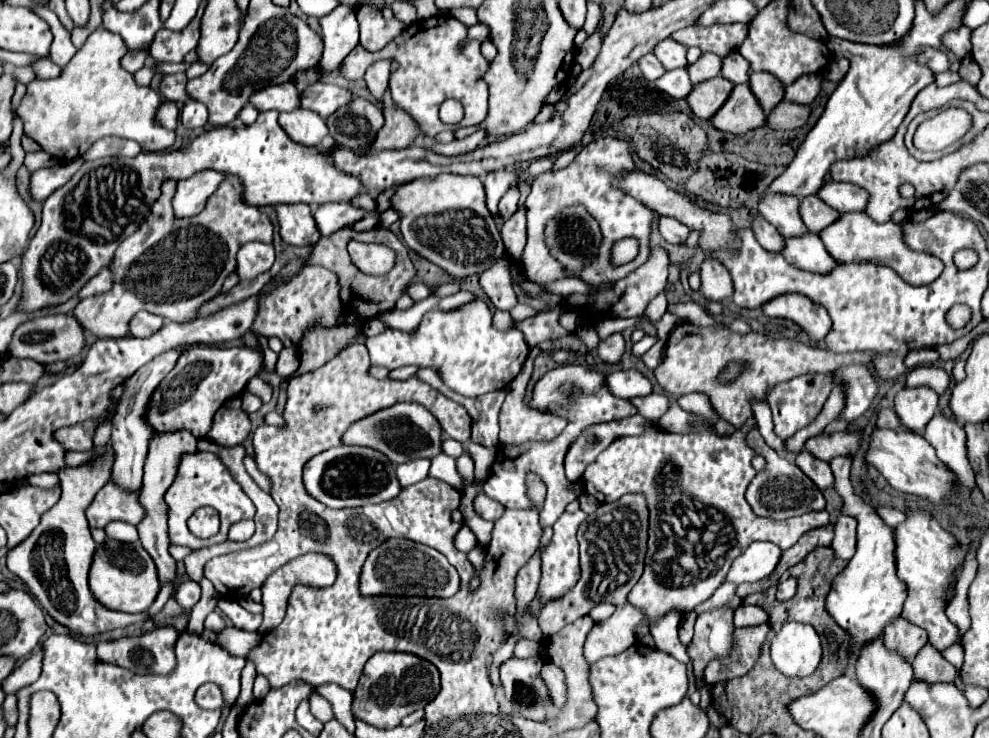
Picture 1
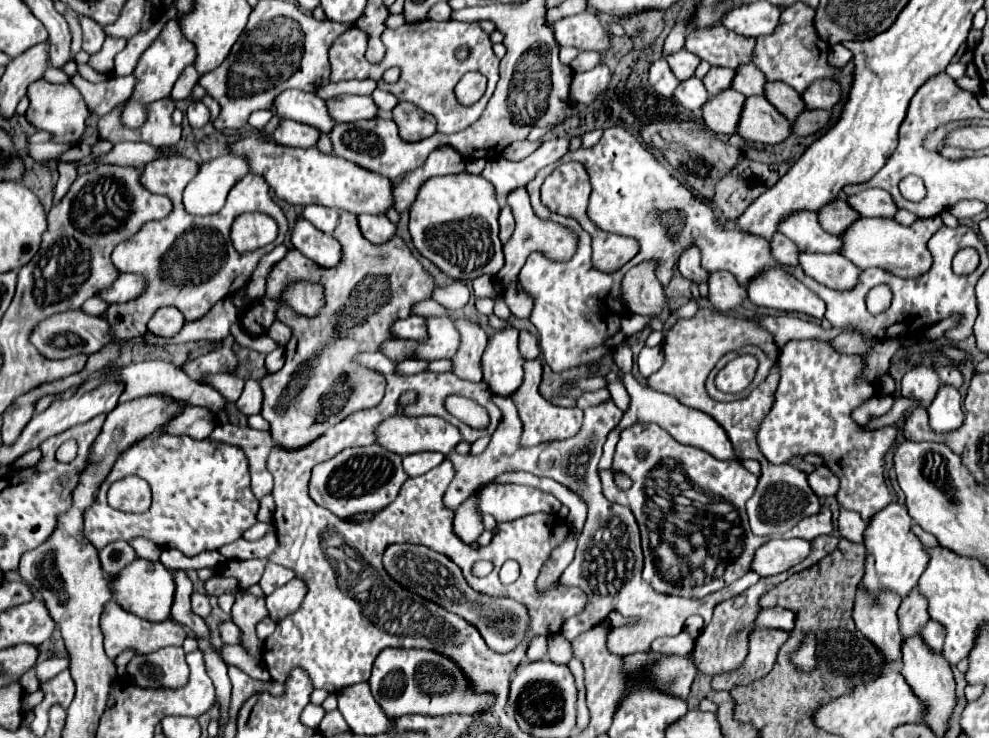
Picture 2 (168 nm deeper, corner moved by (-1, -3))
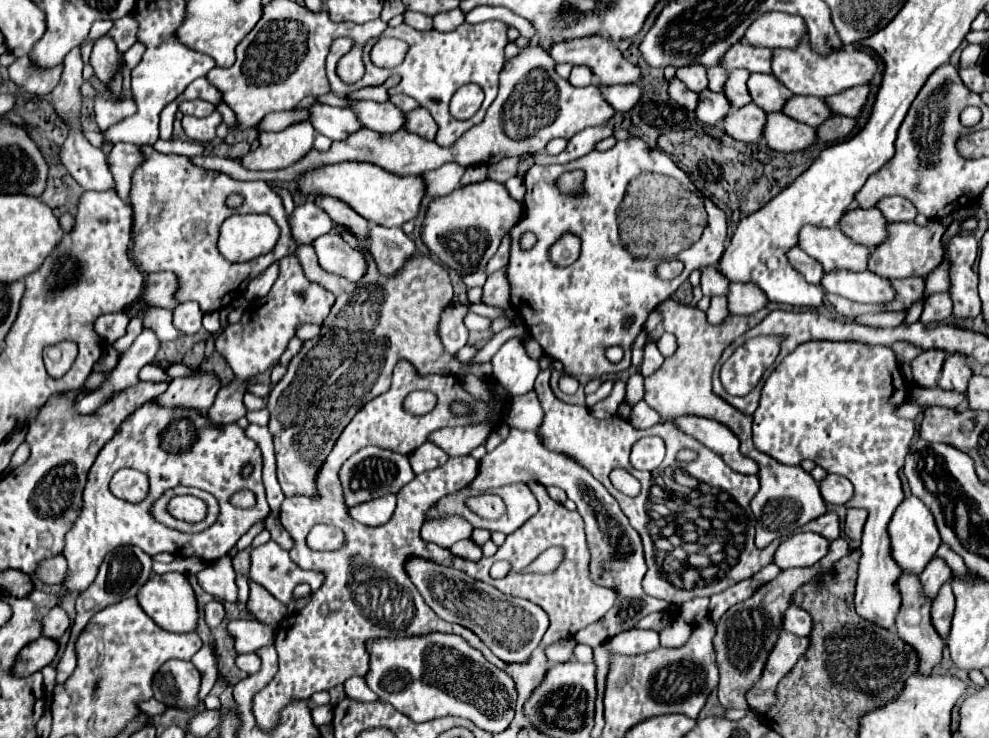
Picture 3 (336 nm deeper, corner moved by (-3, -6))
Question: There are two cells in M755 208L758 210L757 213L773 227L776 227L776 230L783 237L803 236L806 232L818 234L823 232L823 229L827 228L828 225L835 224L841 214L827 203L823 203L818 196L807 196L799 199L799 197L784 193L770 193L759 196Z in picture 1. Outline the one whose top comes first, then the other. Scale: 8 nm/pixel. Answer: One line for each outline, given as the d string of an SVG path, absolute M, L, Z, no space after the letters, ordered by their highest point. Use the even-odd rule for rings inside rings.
M770 193L759 196L755 208L783 237L803 236L807 226L799 215L799 204L799 197Z
M807 196L800 199L799 215L807 226L807 232L818 234L823 232L830 224L835 224L839 220L841 213L836 209L823 203L818 196Z

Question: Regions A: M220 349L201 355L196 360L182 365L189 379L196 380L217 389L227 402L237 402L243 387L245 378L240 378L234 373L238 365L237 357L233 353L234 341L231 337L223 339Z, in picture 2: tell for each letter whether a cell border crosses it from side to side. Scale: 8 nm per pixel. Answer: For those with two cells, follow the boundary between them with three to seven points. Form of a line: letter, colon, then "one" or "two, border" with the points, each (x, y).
A: two, border (233, 372), (206, 372), (199, 381)

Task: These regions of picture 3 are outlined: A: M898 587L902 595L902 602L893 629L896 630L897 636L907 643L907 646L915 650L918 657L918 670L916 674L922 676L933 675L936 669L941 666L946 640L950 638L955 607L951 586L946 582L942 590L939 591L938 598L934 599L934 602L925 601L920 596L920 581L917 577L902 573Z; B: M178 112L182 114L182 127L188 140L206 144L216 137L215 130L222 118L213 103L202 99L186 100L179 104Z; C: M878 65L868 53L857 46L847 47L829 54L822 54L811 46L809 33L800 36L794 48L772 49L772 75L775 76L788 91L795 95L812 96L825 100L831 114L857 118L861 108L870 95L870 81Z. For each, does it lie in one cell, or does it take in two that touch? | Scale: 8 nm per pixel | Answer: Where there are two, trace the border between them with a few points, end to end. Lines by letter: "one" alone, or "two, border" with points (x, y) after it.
A: two, border (932, 602), (929, 610), (930, 623), (945, 640)
B: two, border (216, 110), (201, 117), (189, 114), (182, 116)
C: two, border (868, 85), (866, 83), (851, 86), (823, 98)

